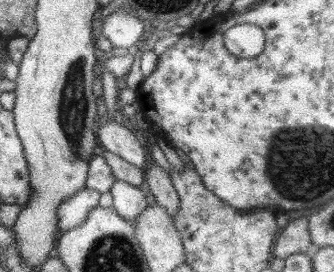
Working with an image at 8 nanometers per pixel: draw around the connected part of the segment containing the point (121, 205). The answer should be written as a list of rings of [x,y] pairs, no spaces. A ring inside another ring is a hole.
[[[116,179],[110,192],[113,197],[112,209],[131,223],[134,223],[149,206],[143,188],[129,185],[125,181]]]

